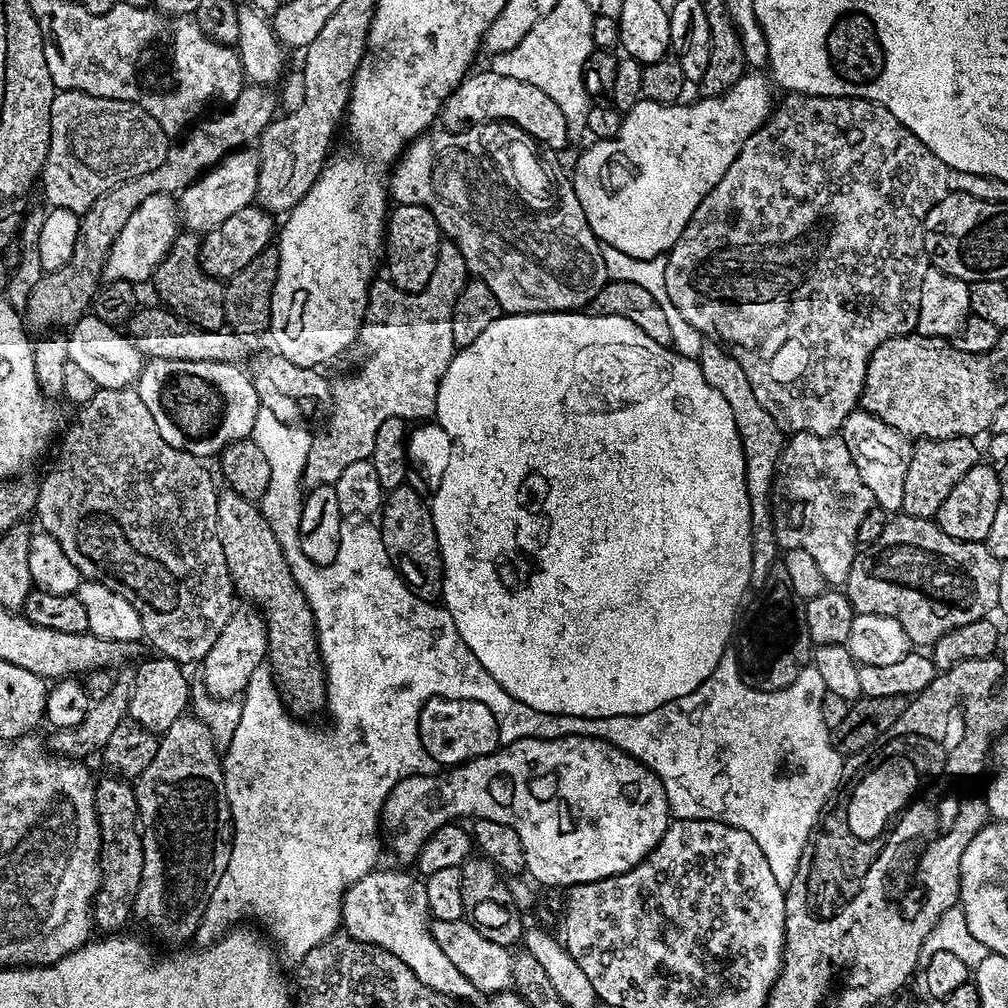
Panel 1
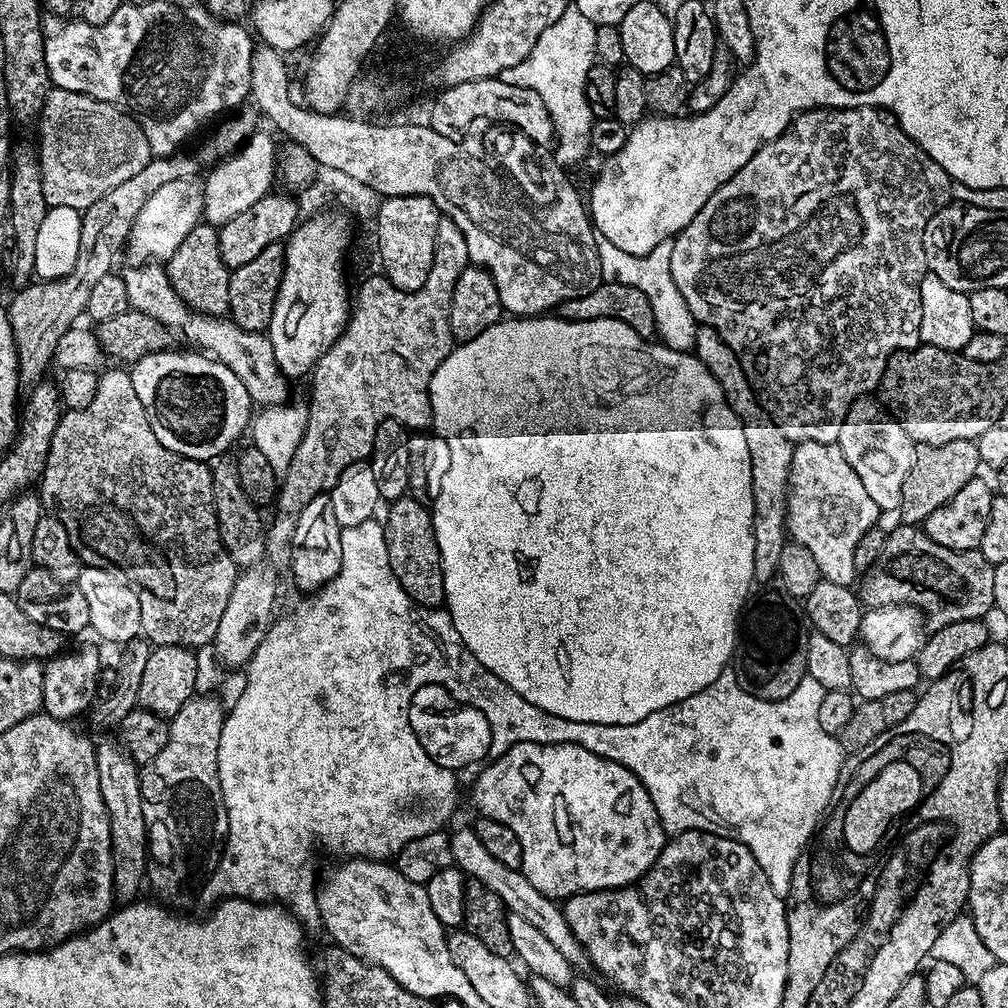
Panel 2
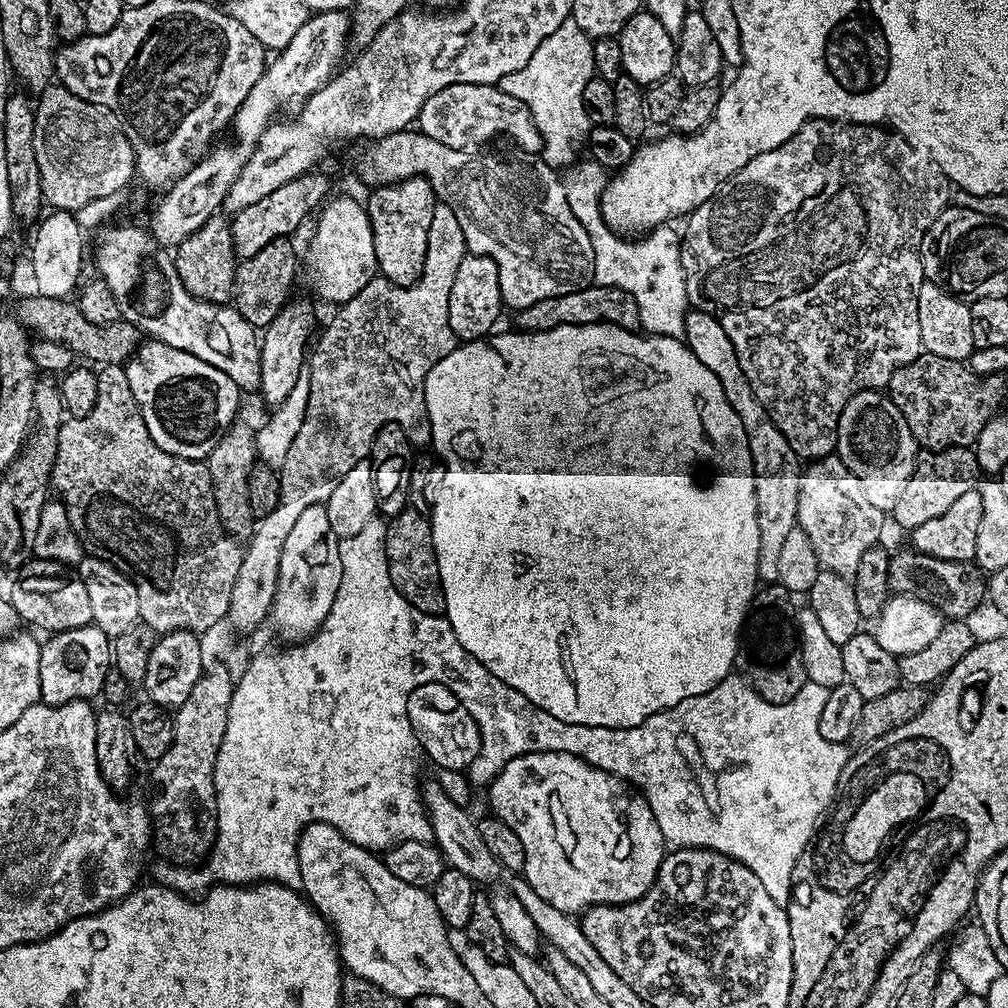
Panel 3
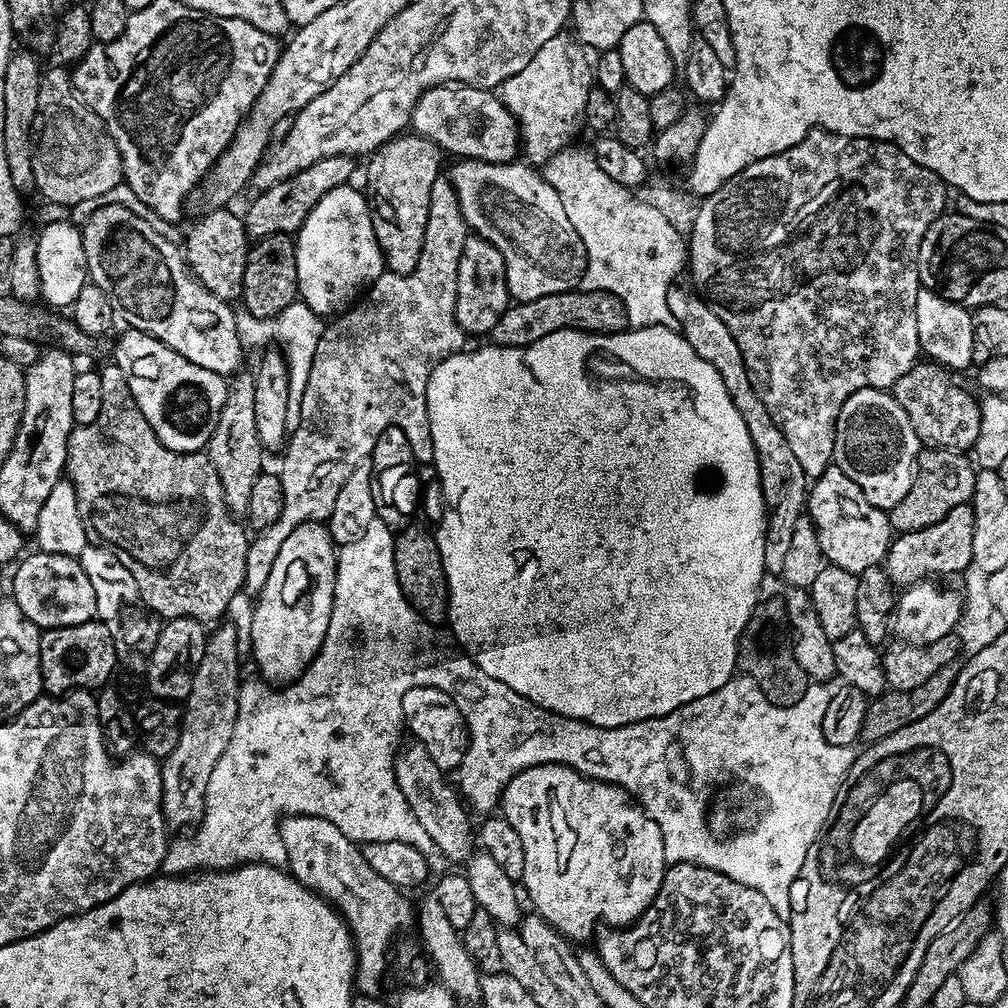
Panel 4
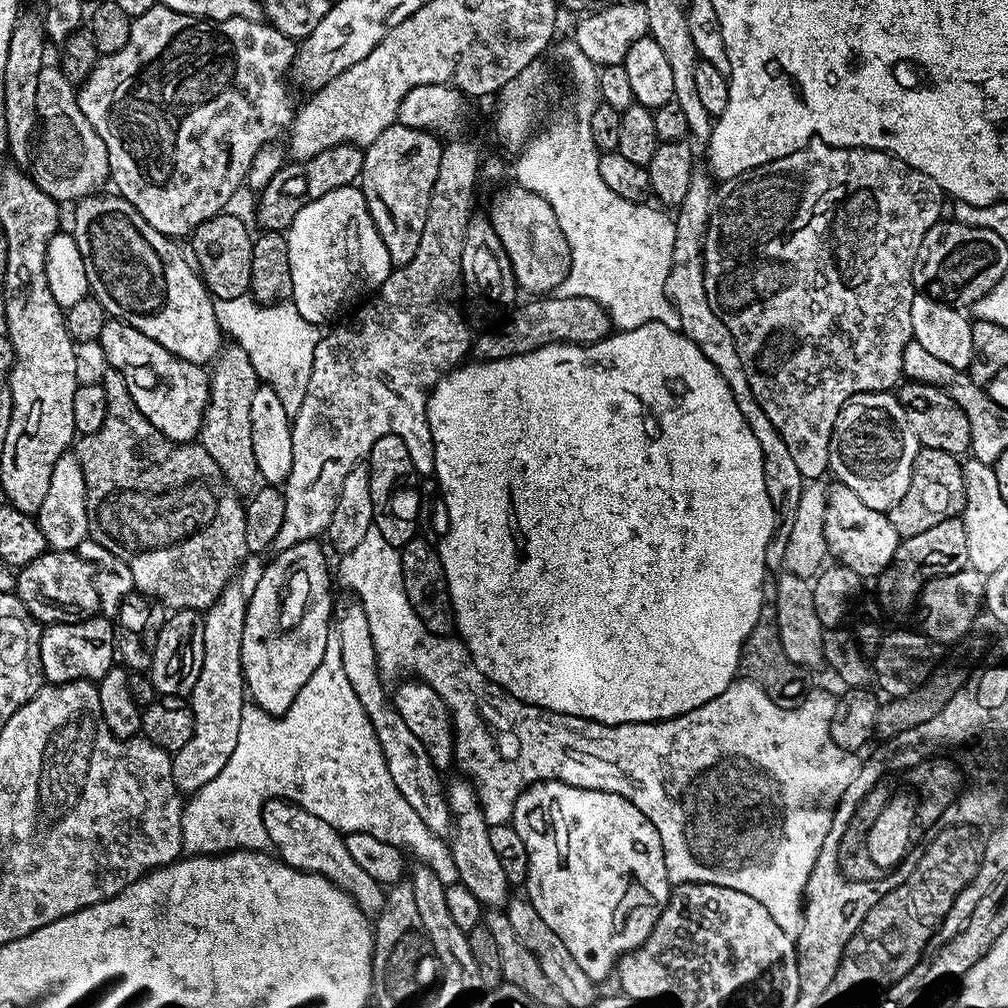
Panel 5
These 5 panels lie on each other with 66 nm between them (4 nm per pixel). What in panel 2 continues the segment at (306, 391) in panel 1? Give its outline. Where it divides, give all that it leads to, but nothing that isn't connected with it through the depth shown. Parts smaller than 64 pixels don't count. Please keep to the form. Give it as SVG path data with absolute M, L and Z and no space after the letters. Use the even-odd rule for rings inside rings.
M149 262L125 269L122 275L131 311L150 314L150 318L162 322L173 333L181 332L192 343L189 345L193 349L221 360L230 370L234 370L234 374L238 374L242 386L246 386L246 394L250 394L254 402L271 406L283 404L289 399L288 388L284 385L286 377L274 358L272 344L265 333L242 330L230 318L194 314L186 302L178 298L174 286L170 286L167 271L159 263Z

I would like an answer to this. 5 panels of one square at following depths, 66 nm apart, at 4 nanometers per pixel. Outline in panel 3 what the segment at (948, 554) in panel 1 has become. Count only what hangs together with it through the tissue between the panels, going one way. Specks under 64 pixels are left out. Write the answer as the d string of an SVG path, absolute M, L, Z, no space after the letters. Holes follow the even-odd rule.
M915 550L907 551L896 552L889 562L889 582L893 593L921 597L933 604L946 618L971 617L971 612L980 603L985 603L986 580L975 563L954 562L927 556Z

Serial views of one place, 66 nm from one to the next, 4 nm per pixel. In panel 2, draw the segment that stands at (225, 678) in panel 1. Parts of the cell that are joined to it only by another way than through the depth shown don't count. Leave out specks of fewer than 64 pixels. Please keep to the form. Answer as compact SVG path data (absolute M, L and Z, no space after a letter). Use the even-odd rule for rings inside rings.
M241 571L234 582L234 590L230 590L230 602L226 602L226 610L222 610L222 622L218 622L216 639L214 641L214 653L217 661L221 665L226 665L229 669L243 669L249 658L270 630L274 619L276 608L276 576L272 572L244 572Z

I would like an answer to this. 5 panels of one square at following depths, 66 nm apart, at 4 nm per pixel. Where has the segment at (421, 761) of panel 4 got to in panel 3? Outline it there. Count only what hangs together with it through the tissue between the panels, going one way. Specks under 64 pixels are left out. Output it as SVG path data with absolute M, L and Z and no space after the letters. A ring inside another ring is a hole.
M425 783L422 788L422 800L426 805L428 820L432 823L432 839L444 856L447 867L462 870L462 874L466 874L474 882L480 883L481 880L484 884L494 883L496 875L501 875L502 869L494 854L490 854L486 842L482 842L479 823L475 819L472 821L467 810L456 804L454 797L447 796L440 784Z

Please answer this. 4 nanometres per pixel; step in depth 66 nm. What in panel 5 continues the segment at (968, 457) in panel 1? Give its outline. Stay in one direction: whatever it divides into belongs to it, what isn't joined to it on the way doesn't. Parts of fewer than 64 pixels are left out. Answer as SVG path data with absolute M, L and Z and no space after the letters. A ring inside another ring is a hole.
M921 447L916 456L914 470L910 478L910 486L906 494L902 494L902 502L898 502L887 513L894 530L898 530L901 538L923 534L938 522L946 522L946 518L960 516L964 510L964 469L957 457L946 450L934 450Z

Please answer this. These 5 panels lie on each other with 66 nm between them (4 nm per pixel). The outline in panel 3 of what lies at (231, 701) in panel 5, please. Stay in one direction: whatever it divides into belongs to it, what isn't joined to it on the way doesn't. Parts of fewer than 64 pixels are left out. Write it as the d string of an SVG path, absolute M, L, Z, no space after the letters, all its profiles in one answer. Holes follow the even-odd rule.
M223 666L205 671L194 690L190 690L190 698L175 709L174 742L153 767L156 789L152 792L150 815L154 840L164 852L180 852L179 863L184 866L192 866L195 860L203 861L216 841L214 766L226 734L233 687L231 676Z

